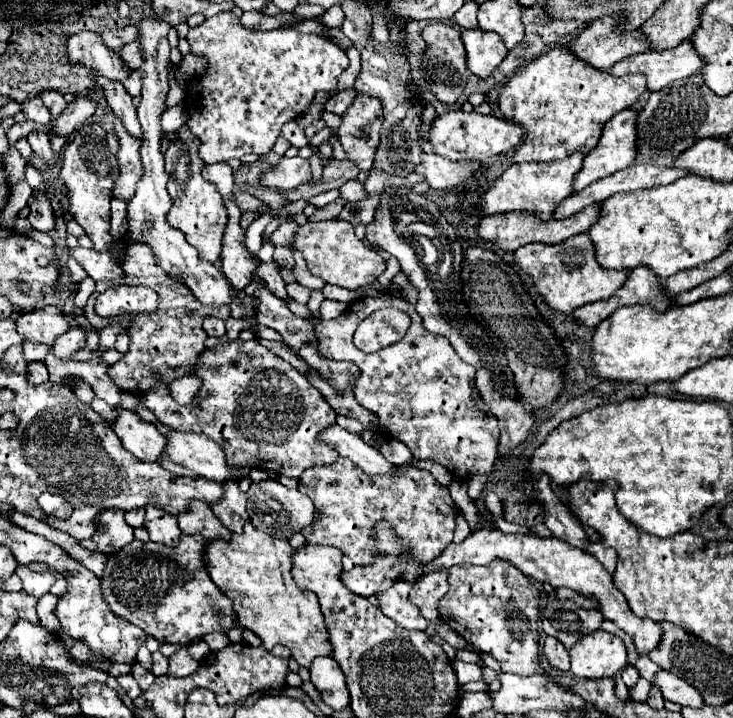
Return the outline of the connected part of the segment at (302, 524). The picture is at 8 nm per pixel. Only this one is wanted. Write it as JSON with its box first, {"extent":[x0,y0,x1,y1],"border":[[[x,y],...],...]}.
{"extent":[248,480,314,540],"border":[[[264,480],[260,484],[252,484],[248,490],[248,512],[250,512],[250,522],[260,528],[262,532],[278,538],[290,540],[292,534],[300,532],[306,528],[306,524],[312,524],[314,518],[314,504],[308,496],[304,496],[300,490],[286,488],[284,484],[276,480]]]}

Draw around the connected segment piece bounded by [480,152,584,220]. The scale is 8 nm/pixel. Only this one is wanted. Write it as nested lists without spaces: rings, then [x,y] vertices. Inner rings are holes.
[[[574,152],[566,160],[554,160],[554,164],[512,164],[494,186],[480,200],[480,214],[502,214],[502,212],[534,212],[542,220],[550,220],[556,206],[572,194],[572,180],[582,168],[584,152]]]

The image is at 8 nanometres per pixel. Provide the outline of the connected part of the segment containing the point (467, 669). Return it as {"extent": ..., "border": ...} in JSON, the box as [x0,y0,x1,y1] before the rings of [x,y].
{"extent":[452,660,482,684],"border":[[[454,660],[452,668],[454,668],[460,684],[466,684],[470,680],[482,680],[482,668],[478,664],[468,664],[468,662],[462,662],[462,660]]]}

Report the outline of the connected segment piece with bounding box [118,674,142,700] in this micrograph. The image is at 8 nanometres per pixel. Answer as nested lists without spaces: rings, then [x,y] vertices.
[[[126,674],[126,676],[118,676],[118,684],[126,690],[126,694],[134,700],[136,696],[140,696],[140,686],[138,686],[138,682],[134,680],[134,676],[132,674]]]

